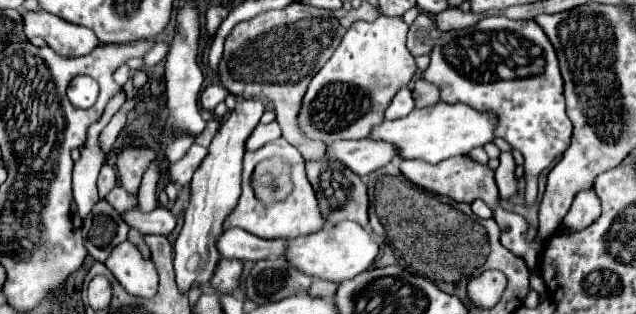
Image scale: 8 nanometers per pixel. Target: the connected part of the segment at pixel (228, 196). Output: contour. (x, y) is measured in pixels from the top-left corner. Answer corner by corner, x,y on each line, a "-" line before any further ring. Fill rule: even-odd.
240,98
230,114
230,118
222,124
220,132
214,136
208,156
196,170
190,188
190,206
186,210
184,226
178,234
174,244
174,270
176,270
176,284
182,294
188,294
192,284
206,286
216,272
220,252
216,248
218,236
222,236
224,220
230,210
236,206
240,198
240,176
242,176
242,158
244,158
244,142
256,128
264,114
264,104
260,100
244,100

